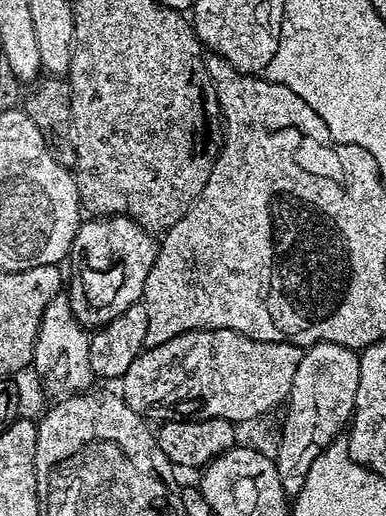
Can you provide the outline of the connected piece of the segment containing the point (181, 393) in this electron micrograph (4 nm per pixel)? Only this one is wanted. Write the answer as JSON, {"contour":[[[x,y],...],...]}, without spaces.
{"contour":[[[233,329],[190,331],[177,337],[169,337],[169,341],[156,347],[144,349],[124,373],[121,394],[125,405],[129,405],[129,409],[141,416],[146,416],[147,411],[155,411],[158,407],[171,407],[174,403],[185,402],[186,399],[200,399],[208,416],[242,425],[250,419],[259,419],[262,415],[269,414],[278,403],[279,406],[286,404],[291,393],[293,376],[297,374],[297,365],[301,365],[302,356],[301,348],[292,343],[257,341]]]}

